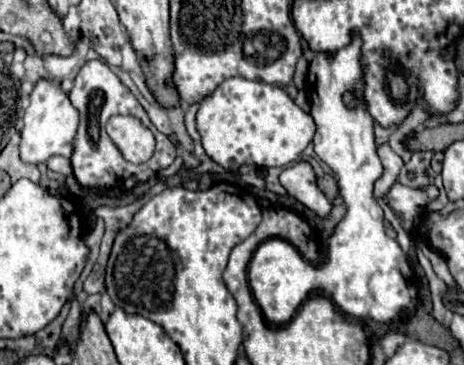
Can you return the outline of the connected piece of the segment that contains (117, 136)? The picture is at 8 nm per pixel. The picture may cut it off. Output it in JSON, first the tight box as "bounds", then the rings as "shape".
{"bounds":[107,117,155,163],"shape":[[[111,117],[107,121],[107,133],[115,139],[123,157],[131,163],[145,163],[155,151],[155,137],[137,119]]]}

